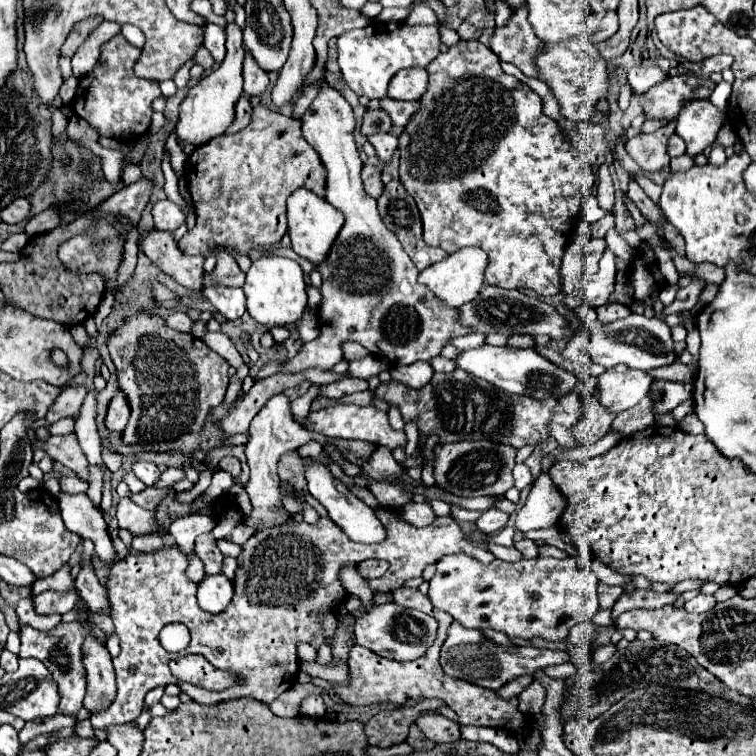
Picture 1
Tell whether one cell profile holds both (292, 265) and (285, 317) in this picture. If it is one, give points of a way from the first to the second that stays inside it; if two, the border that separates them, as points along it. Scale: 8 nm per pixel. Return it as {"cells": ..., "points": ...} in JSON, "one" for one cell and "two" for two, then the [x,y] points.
{"cells":"one","points":[[286,291]]}

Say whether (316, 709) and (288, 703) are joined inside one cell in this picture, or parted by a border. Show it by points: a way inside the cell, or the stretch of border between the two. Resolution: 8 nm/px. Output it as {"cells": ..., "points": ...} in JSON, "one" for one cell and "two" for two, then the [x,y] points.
{"cells":"two","points":[[298,715],[298,710],[300,704],[302,703],[302,700],[305,700],[309,695],[312,695],[313,693],[319,695]]}

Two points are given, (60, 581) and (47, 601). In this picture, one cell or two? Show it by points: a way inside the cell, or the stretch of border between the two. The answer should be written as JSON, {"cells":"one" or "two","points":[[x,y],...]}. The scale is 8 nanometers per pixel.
{"cells":"two","points":[[32,595],[38,595],[42,592],[47,591],[58,591],[59,593],[71,593],[73,591],[76,591]]}

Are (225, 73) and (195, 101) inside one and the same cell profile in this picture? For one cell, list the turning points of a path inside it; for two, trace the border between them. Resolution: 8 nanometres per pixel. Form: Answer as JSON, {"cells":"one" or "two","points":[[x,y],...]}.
{"cells":"one","points":[[212,88]]}

